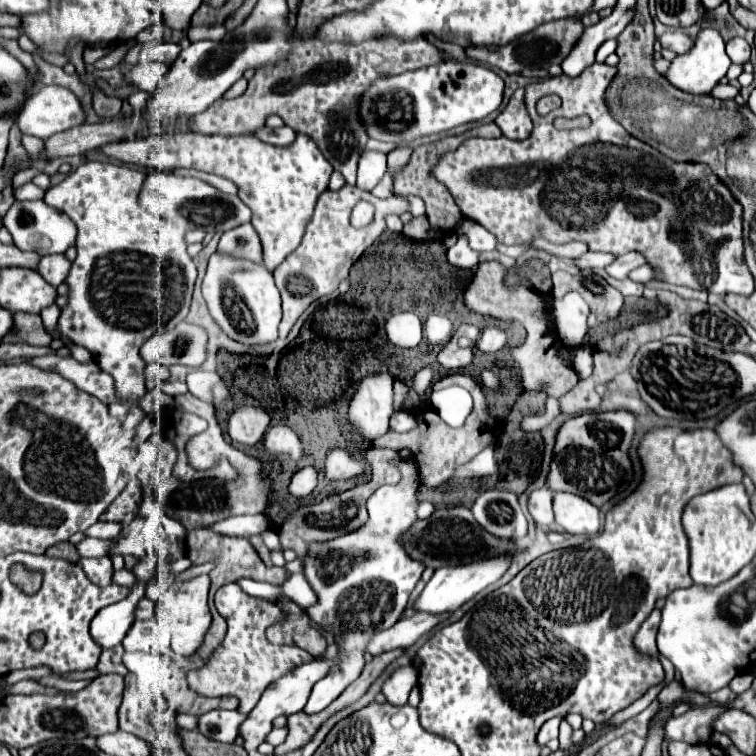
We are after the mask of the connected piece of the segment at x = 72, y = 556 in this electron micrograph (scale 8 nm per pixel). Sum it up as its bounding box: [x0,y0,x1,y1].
[44,541,80,563]

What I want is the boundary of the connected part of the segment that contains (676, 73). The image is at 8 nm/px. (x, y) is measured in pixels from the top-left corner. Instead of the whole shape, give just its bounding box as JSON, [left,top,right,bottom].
[664,29,732,95]

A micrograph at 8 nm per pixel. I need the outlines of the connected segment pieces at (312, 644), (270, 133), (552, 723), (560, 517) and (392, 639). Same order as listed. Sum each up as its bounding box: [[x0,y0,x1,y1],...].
[[266,598,326,657],[253,125,296,146],[538,717,560,745],[554,493,600,535],[366,611,452,655]]

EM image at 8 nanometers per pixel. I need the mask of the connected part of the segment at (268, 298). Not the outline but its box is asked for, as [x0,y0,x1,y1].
[202,253,282,345]

